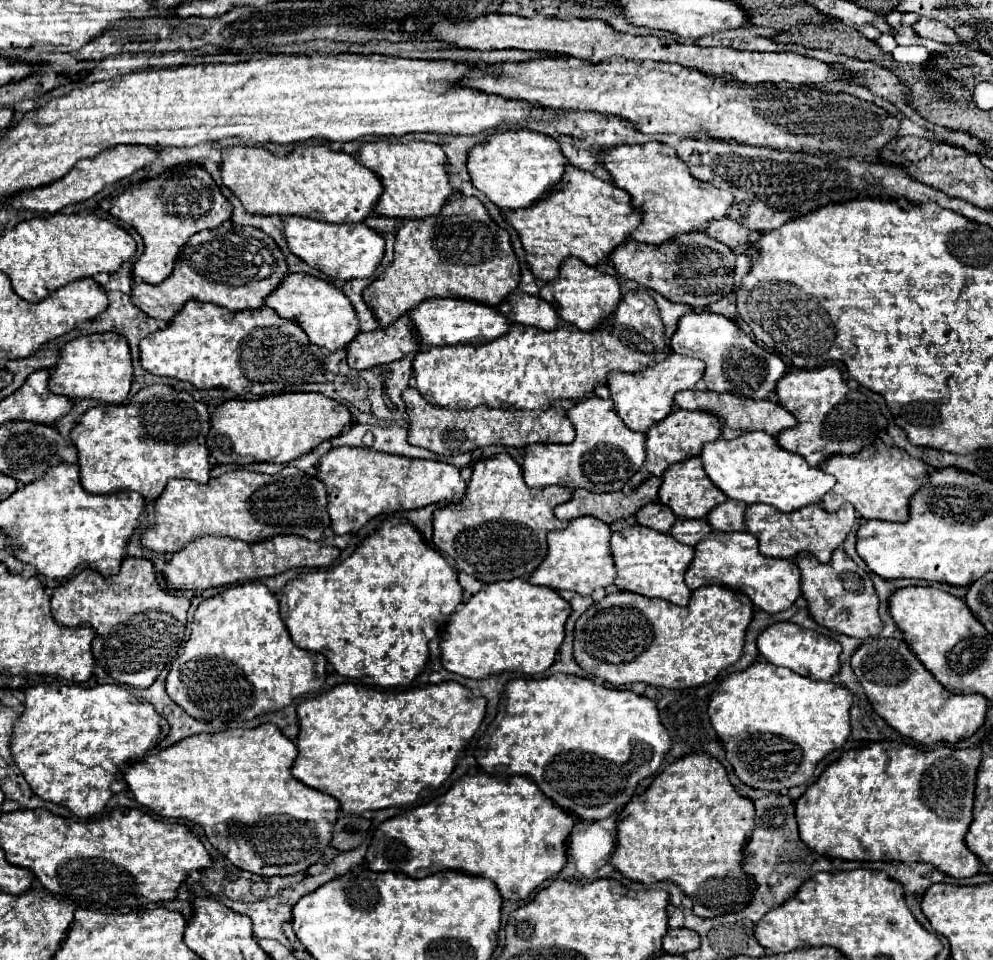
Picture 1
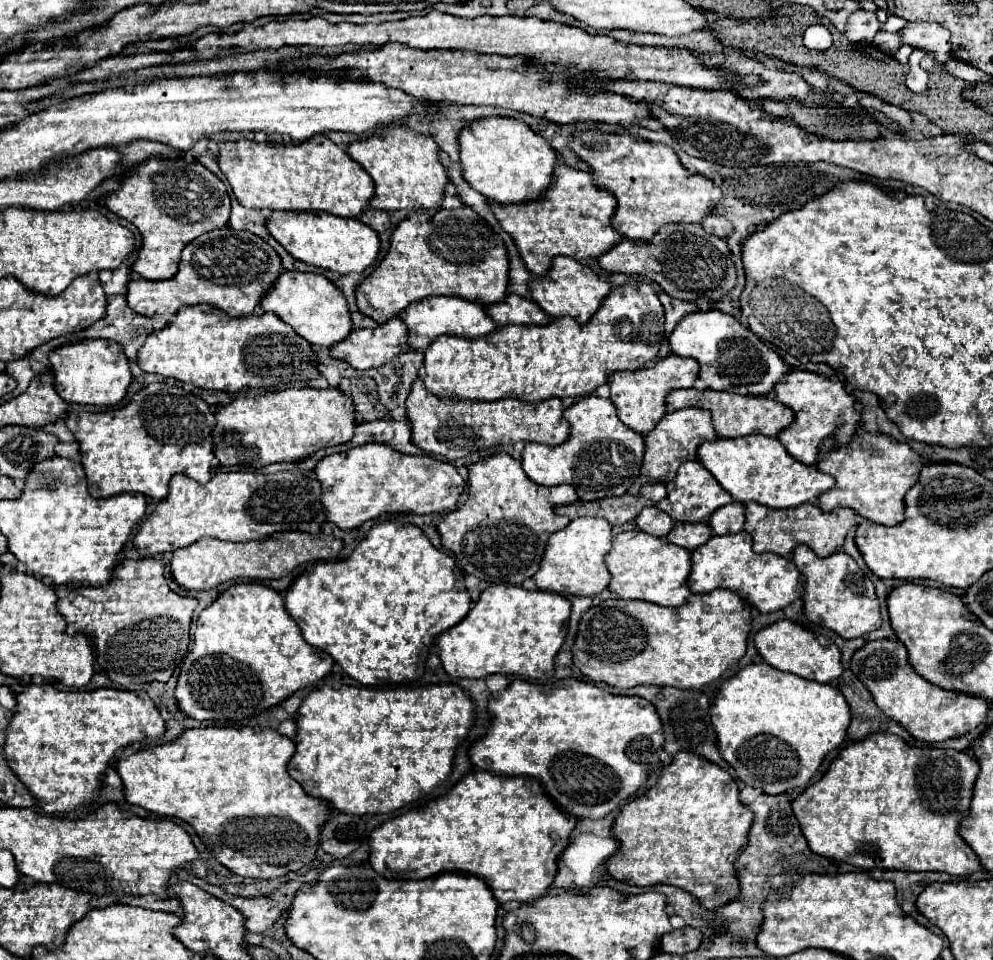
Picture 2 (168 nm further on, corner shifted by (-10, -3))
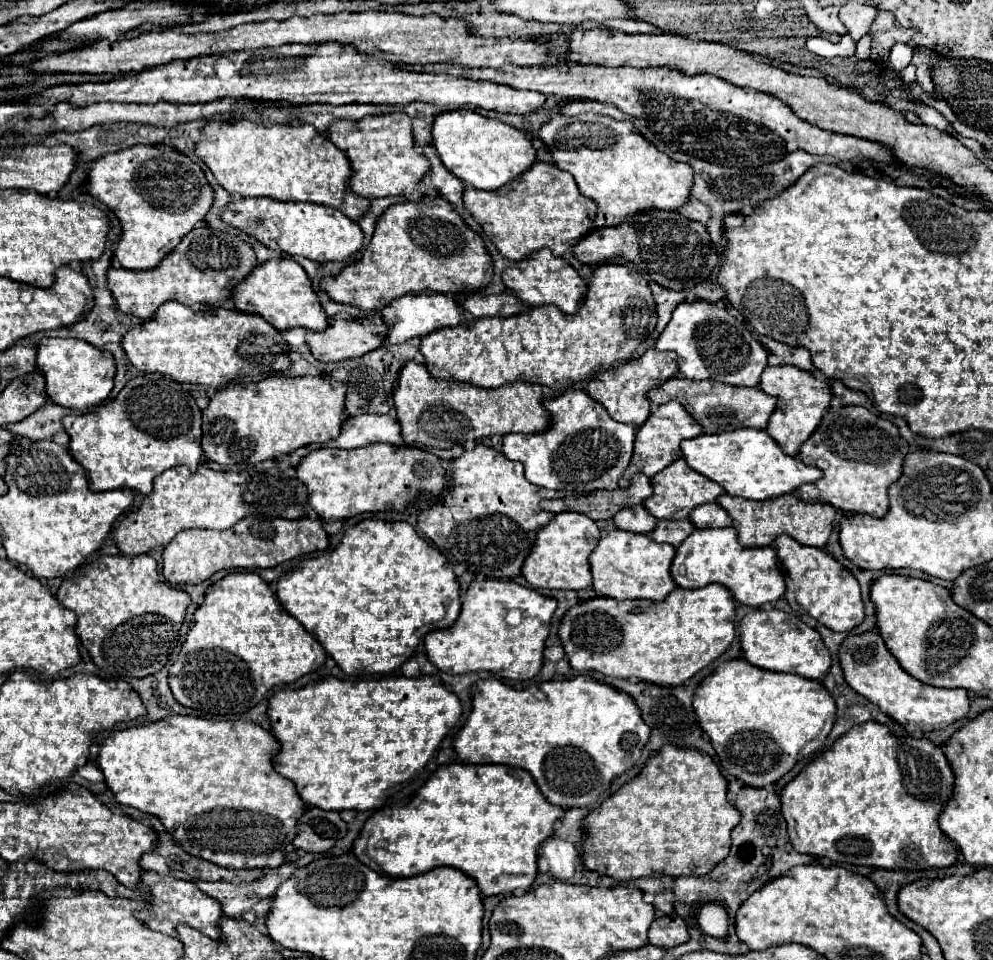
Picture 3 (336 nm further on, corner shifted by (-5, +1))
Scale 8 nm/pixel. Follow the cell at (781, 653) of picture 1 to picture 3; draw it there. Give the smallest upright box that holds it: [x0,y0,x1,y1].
[740,609,832,679]

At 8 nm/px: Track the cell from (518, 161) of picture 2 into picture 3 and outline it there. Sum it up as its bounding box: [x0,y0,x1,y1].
[432,109,536,191]

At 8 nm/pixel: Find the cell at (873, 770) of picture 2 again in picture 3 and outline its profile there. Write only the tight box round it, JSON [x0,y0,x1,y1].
[780,721,958,871]

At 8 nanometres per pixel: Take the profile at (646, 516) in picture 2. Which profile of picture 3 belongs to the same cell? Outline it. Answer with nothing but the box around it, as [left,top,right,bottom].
[614,505,658,535]

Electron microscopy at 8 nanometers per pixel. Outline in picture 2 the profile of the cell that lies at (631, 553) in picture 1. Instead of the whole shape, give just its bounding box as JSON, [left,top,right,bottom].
[605,529,691,607]

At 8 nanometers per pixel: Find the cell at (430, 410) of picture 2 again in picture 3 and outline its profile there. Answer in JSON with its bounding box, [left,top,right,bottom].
[392,363,550,449]

